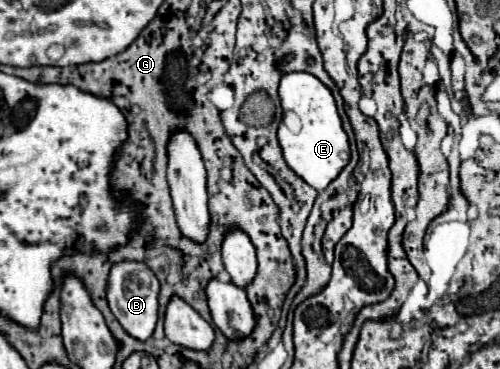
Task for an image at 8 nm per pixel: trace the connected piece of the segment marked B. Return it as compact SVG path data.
M120 261L114 263L108 275L108 289L106 299L110 305L110 311L120 321L120 325L136 339L148 339L154 331L156 319L158 319L158 291L160 283L156 275L150 271L150 267L142 261Z

